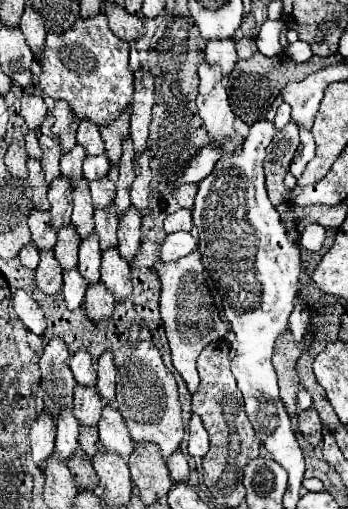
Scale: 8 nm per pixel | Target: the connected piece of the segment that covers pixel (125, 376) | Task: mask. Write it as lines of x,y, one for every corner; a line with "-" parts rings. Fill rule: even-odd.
140,340
130,354
130,358
118,368
118,384
116,384
116,400
114,406
120,410
128,424
128,432
134,442
150,440
160,446
162,456
168,458
172,452
180,448
184,436
182,410
178,400
178,388
174,374
164,366
158,348
150,340

